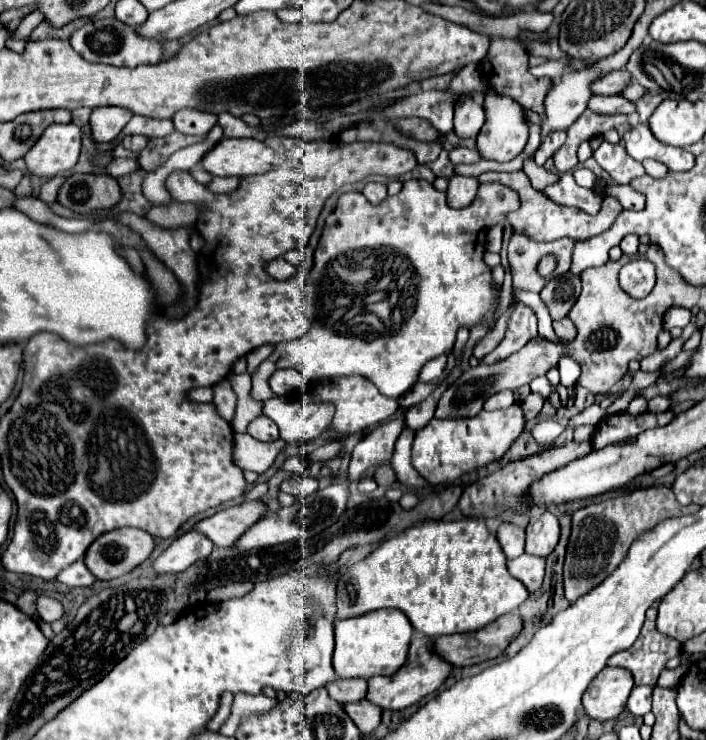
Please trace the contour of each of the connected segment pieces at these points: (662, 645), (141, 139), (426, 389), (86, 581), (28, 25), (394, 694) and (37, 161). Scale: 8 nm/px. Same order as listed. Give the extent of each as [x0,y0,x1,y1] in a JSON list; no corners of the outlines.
[[607,608,681,686],[123,136,149,154],[399,380,441,409],[57,560,97,586],[11,12,43,40],[367,632,451,710],[25,122,81,178]]

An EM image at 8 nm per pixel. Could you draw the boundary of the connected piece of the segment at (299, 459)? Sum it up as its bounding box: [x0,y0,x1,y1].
[283,454,307,474]

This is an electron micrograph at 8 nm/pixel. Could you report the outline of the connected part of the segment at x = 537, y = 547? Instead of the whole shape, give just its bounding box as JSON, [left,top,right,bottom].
[527,510,559,556]

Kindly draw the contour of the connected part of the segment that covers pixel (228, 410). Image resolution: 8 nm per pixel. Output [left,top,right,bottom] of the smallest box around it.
[213,380,237,422]

